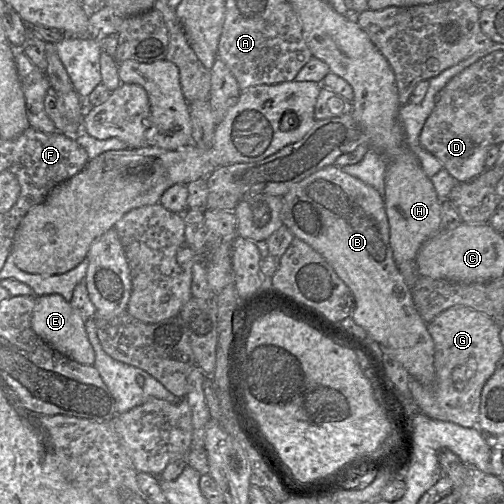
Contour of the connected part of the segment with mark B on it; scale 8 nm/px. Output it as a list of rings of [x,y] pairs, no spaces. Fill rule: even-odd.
[[[329,165],[294,184],[282,197],[281,221],[294,237],[318,252],[351,290],[354,322],[392,350],[411,379],[432,383],[434,342],[394,260],[383,197],[340,167]]]

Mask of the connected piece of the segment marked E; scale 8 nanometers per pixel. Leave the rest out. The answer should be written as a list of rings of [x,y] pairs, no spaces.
[[[61,295],[36,297],[31,317],[35,334],[60,354],[83,365],[93,365],[95,355],[85,331],[85,320]]]

